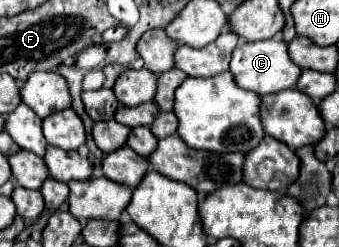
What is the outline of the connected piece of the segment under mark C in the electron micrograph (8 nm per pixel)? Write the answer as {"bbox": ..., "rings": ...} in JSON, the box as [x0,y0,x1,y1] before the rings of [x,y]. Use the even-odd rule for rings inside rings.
{"bbox":[230,40,302,94],"rings":[[[260,40],[260,42],[238,44],[238,48],[232,52],[230,70],[240,88],[254,90],[258,94],[276,94],[286,88],[292,88],[302,74],[302,68],[298,68],[292,62],[288,54],[288,42],[284,40]]]}

